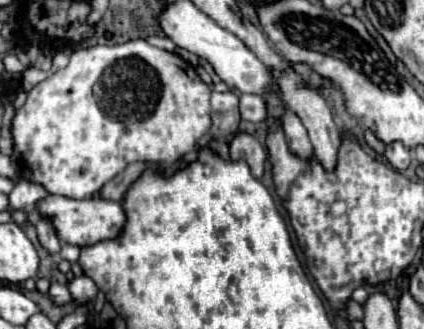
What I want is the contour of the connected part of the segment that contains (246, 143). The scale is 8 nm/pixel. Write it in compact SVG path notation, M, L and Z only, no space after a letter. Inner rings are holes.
M238 133L230 141L230 157L232 161L246 161L250 165L250 171L256 179L264 175L264 165L266 165L266 151L264 147L248 133Z

